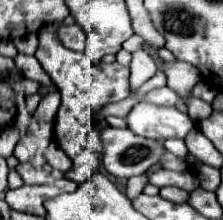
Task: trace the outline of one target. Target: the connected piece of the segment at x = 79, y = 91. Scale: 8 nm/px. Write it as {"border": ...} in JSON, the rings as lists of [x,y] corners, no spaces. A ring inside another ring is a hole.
{"border":[[[44,26],[38,34],[38,50],[36,50],[36,58],[42,64],[44,72],[48,72],[48,76],[52,78],[52,82],[58,86],[61,94],[61,104],[54,121],[54,137],[58,146],[64,151],[66,150],[66,122],[70,122],[70,118],[74,118],[74,114],[78,110],[94,110],[98,112],[109,103],[124,100],[130,94],[130,68],[120,65],[118,62],[92,64],[86,60],[84,54],[68,50],[66,46],[62,46],[62,42],[58,40],[56,34],[56,26]]]}

